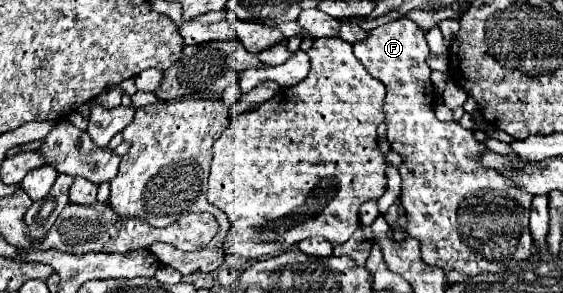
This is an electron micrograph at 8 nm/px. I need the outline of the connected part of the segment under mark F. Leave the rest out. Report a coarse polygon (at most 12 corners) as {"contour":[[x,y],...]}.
{"contour":[[422,28],[354,44],[386,86],[422,260],[464,276],[530,258],[530,204],[486,144],[434,116]]}

